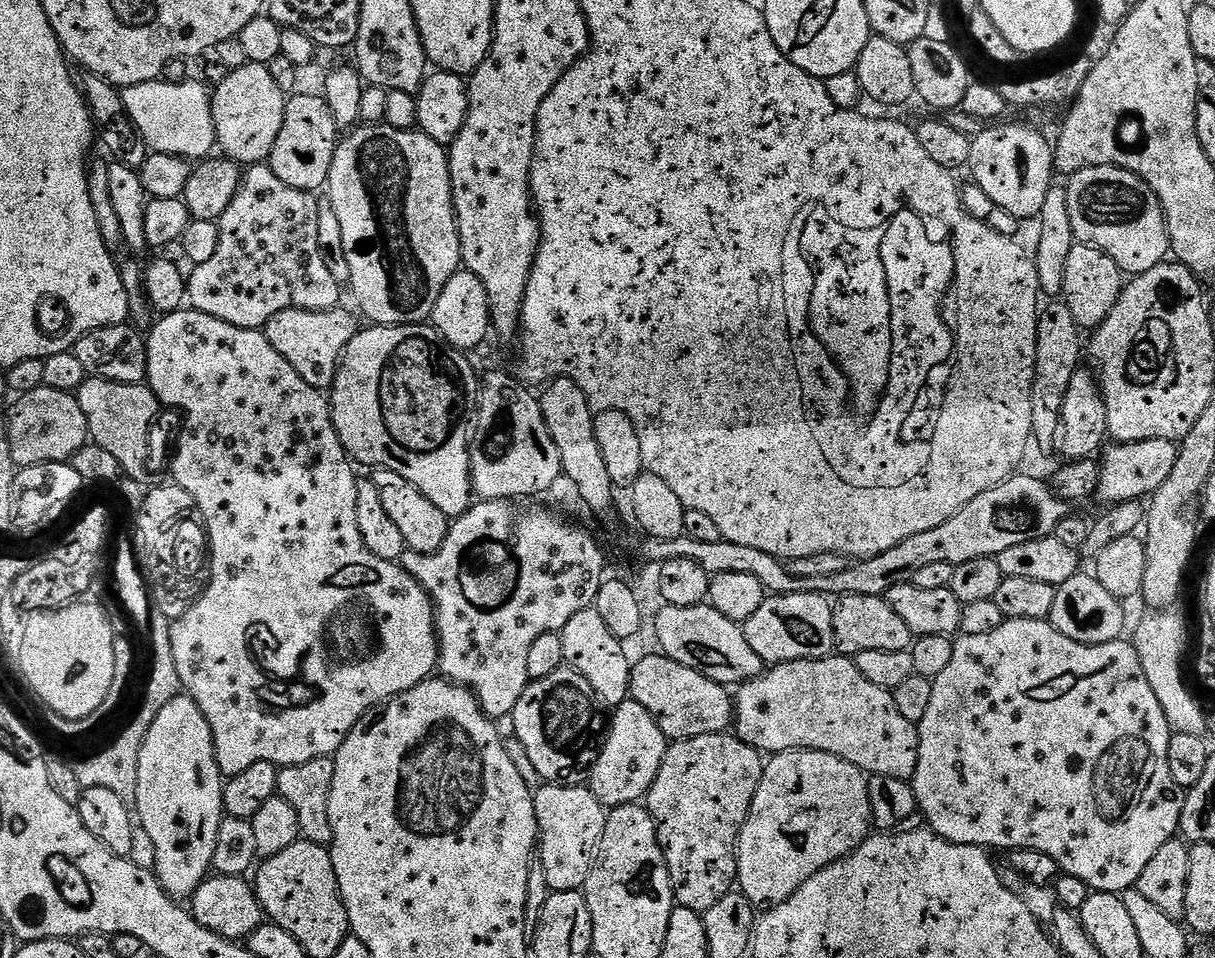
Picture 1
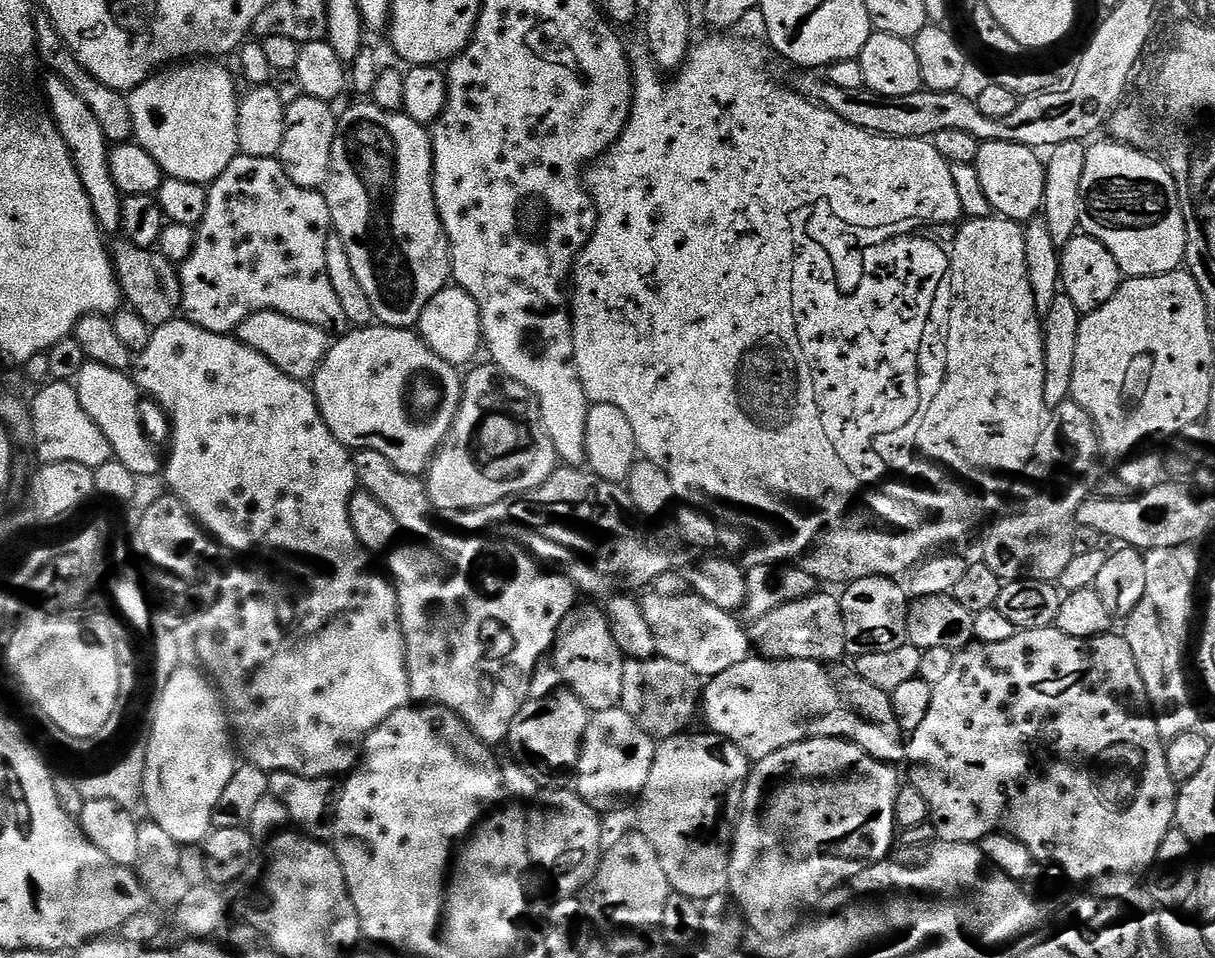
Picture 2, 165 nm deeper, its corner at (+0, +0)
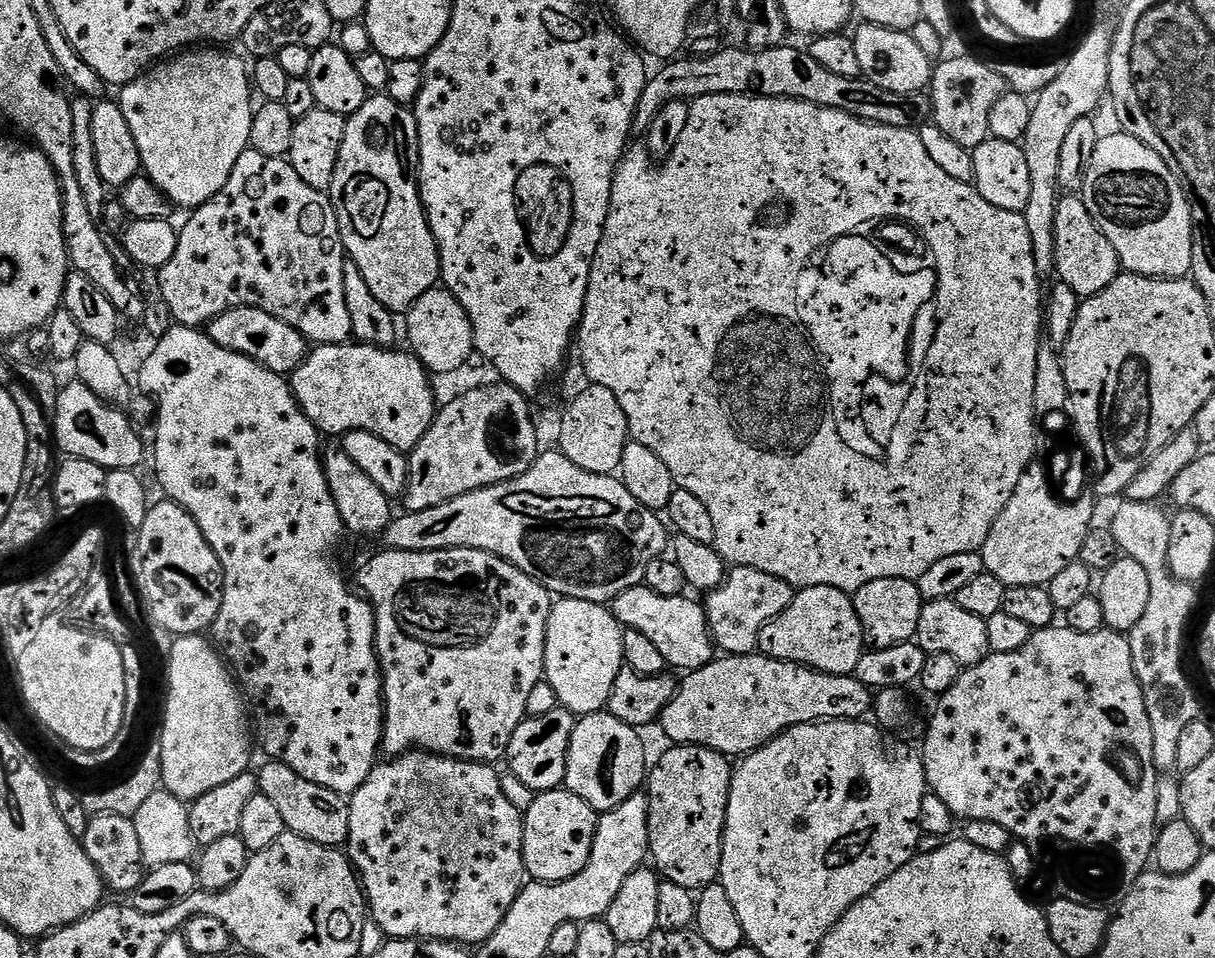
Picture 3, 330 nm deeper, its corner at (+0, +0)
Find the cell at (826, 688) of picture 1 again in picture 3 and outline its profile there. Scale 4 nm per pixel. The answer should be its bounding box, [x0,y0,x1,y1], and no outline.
[658,654,874,758]

